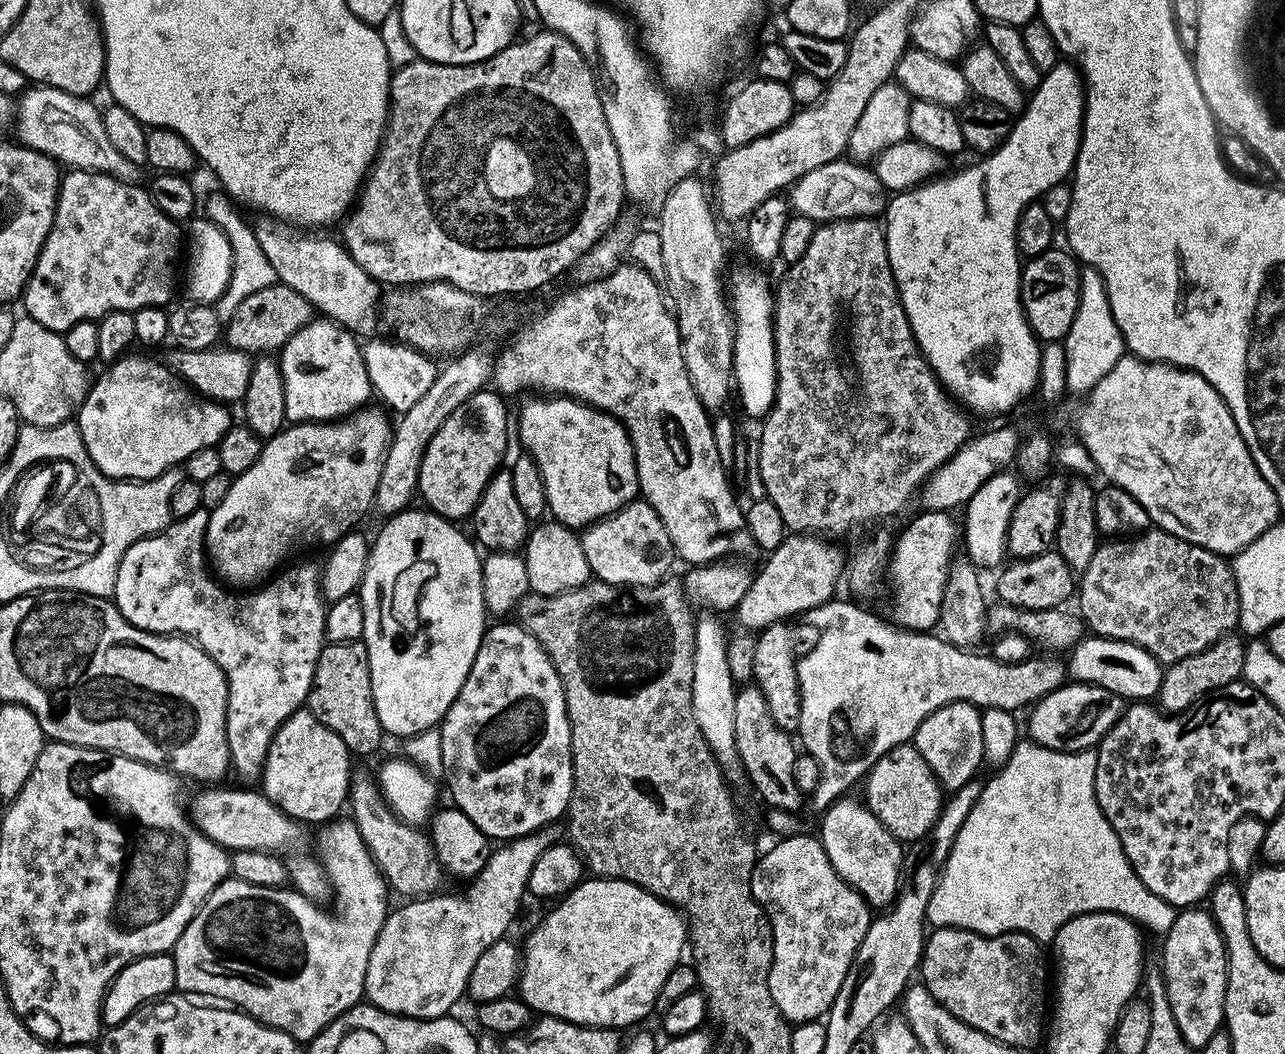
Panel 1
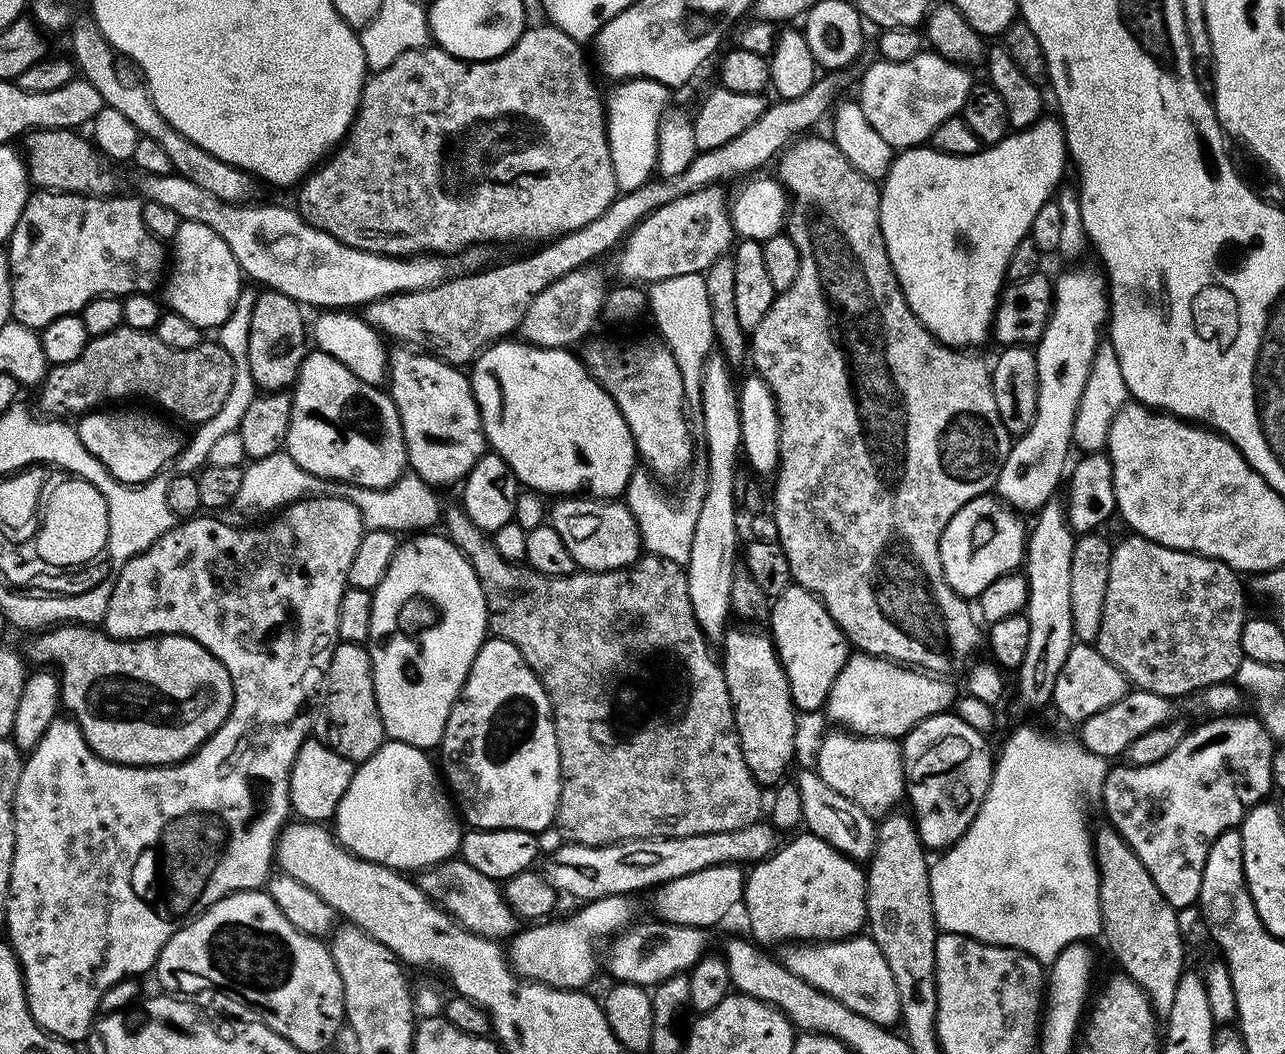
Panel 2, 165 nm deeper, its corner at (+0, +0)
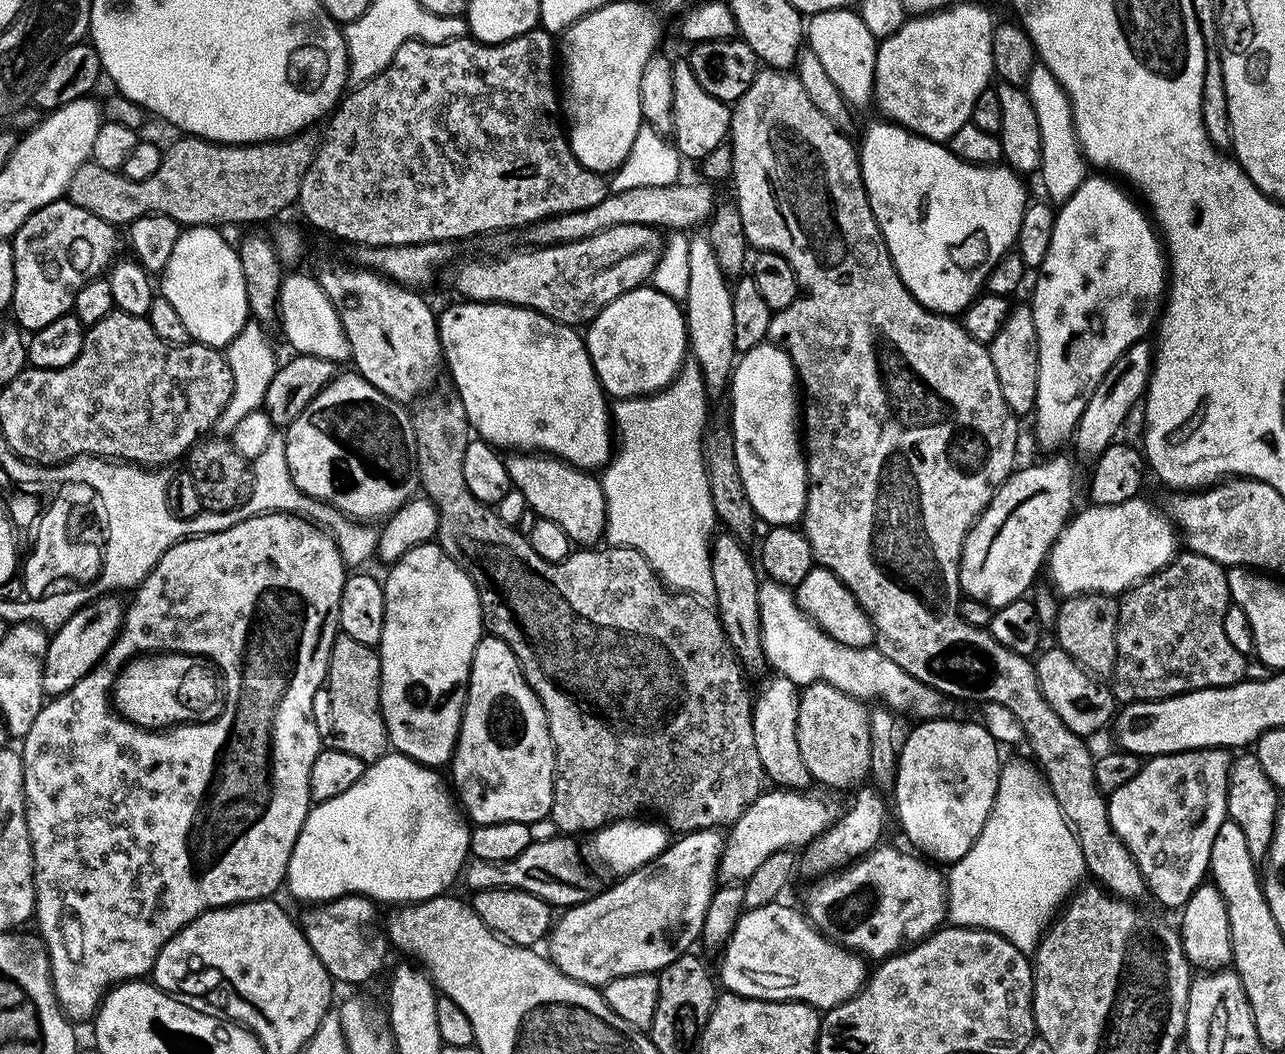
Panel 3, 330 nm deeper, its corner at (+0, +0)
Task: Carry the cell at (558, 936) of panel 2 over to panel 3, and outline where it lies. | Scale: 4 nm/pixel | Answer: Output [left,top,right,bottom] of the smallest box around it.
[546,828,726,986]

